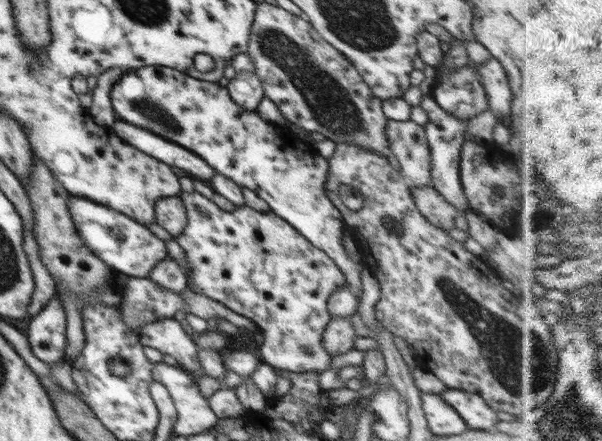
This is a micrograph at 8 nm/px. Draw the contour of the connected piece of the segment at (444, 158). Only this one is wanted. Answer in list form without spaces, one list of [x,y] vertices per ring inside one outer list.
[[[426,95],[422,96],[420,106],[427,112],[427,118],[429,118],[429,122],[425,126],[425,132],[431,154],[431,186],[459,211],[459,215],[465,215],[473,204],[466,197],[460,179],[460,156],[461,150],[465,142],[467,142],[466,122],[468,120],[463,121],[463,119],[457,119],[457,117],[449,115],[432,97]]]

